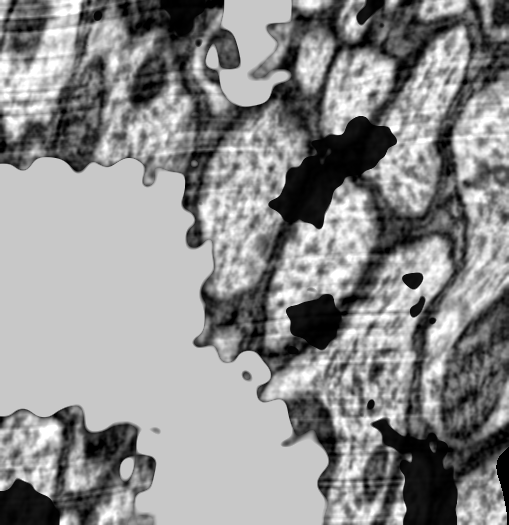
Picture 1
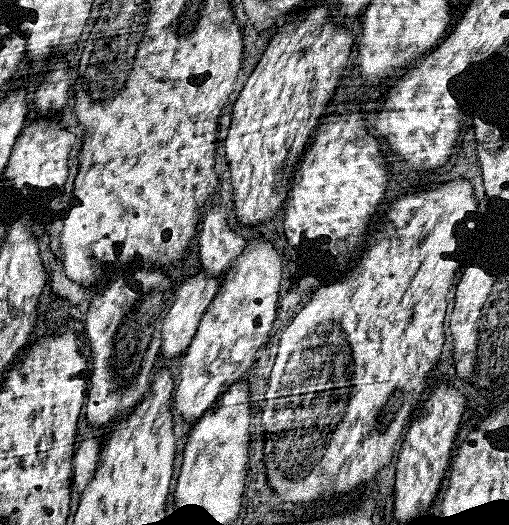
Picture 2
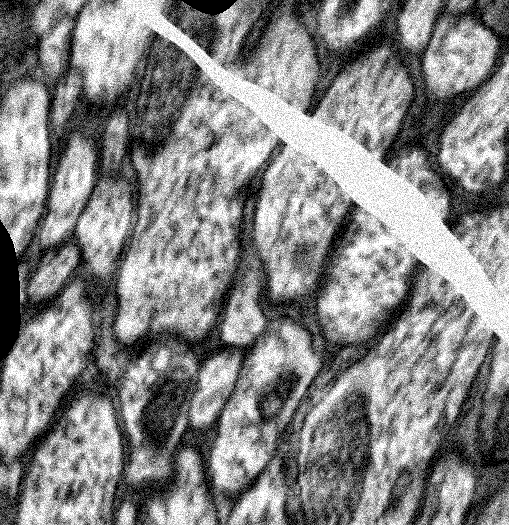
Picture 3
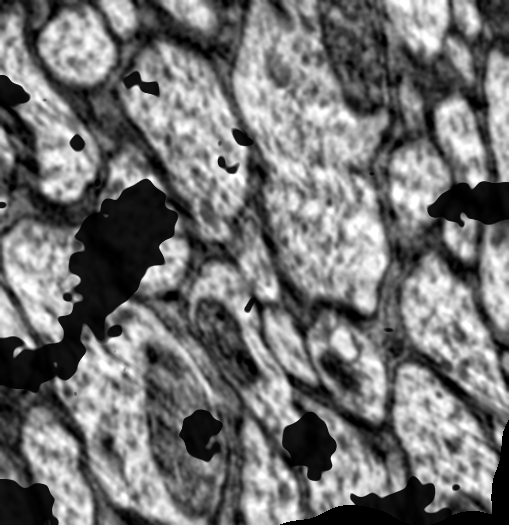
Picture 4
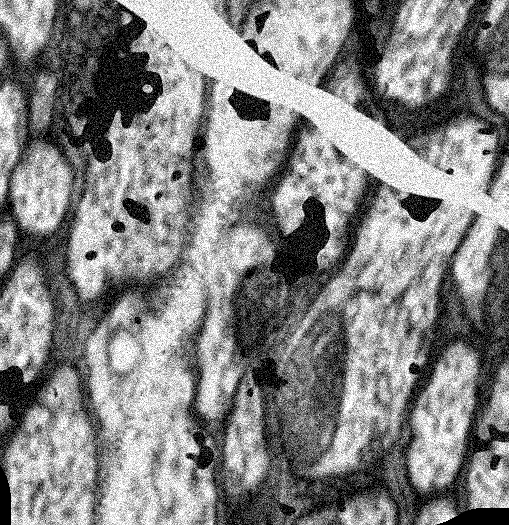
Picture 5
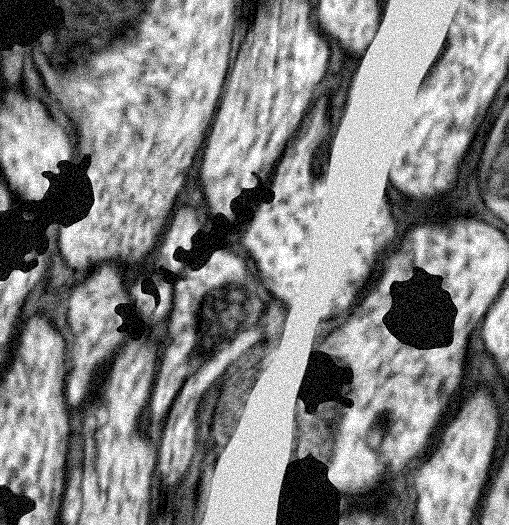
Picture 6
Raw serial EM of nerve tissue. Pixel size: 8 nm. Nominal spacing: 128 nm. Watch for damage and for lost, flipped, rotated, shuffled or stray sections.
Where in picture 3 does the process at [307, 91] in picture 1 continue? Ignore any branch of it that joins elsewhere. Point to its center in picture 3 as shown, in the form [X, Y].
[418, 15]

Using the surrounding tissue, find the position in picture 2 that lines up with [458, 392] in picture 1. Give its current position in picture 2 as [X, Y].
[494, 340]

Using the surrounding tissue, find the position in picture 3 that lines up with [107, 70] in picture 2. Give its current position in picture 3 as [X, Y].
[158, 130]

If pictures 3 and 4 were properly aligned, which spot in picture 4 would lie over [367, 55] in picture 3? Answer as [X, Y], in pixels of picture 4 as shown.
[177, 59]

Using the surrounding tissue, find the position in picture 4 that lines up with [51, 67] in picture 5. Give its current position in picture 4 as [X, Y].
[401, 55]

